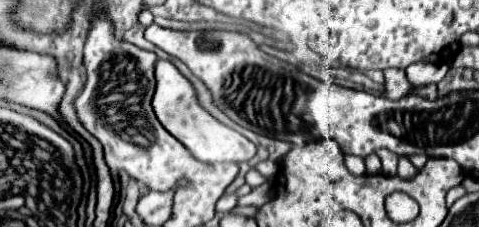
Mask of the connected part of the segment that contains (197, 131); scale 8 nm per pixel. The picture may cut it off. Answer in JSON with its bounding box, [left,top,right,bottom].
[152,60,256,164]

